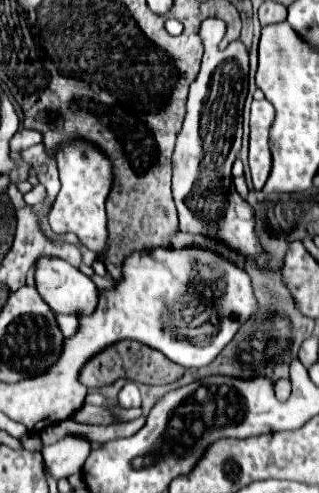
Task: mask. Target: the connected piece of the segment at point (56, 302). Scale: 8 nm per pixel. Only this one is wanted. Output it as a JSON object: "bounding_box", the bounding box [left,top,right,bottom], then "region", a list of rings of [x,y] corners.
{"bounding_box":[36,258,100,316],"region":[[[40,258],[36,262],[36,288],[44,302],[56,312],[56,314],[70,314],[70,316],[88,316],[92,310],[96,310],[96,302],[100,298],[100,290],[96,284],[84,276],[78,268],[72,264],[58,260],[58,258]]]}

